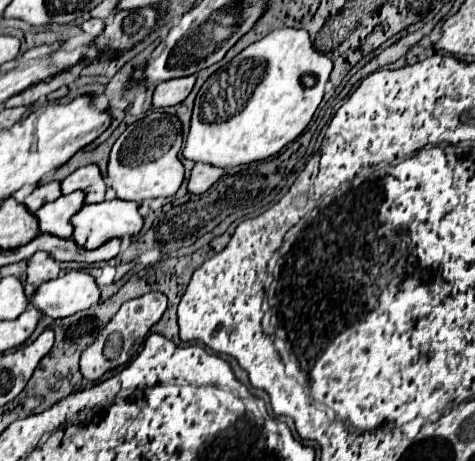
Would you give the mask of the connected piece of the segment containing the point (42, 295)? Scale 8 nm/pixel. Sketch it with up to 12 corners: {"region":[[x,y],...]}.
{"region":[[87,272],[43,282],[29,304],[49,318],[91,308],[101,292]]}

